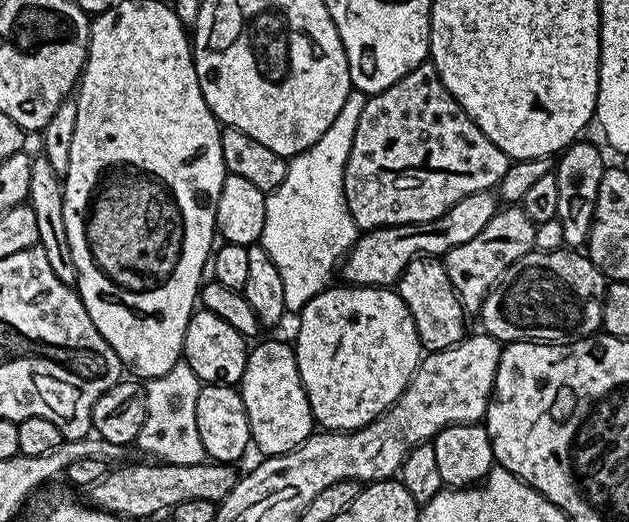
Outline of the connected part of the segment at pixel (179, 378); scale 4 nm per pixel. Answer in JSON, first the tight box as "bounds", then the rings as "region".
{"bounds":[136,359,206,465],"region":[[[184,359],[162,377],[154,377],[145,385],[147,395],[147,419],[143,419],[143,431],[139,431],[136,448],[146,453],[146,458],[156,459],[166,465],[199,465],[206,460],[203,439],[199,439],[199,423],[195,419],[195,407],[203,382],[191,371]]]}

